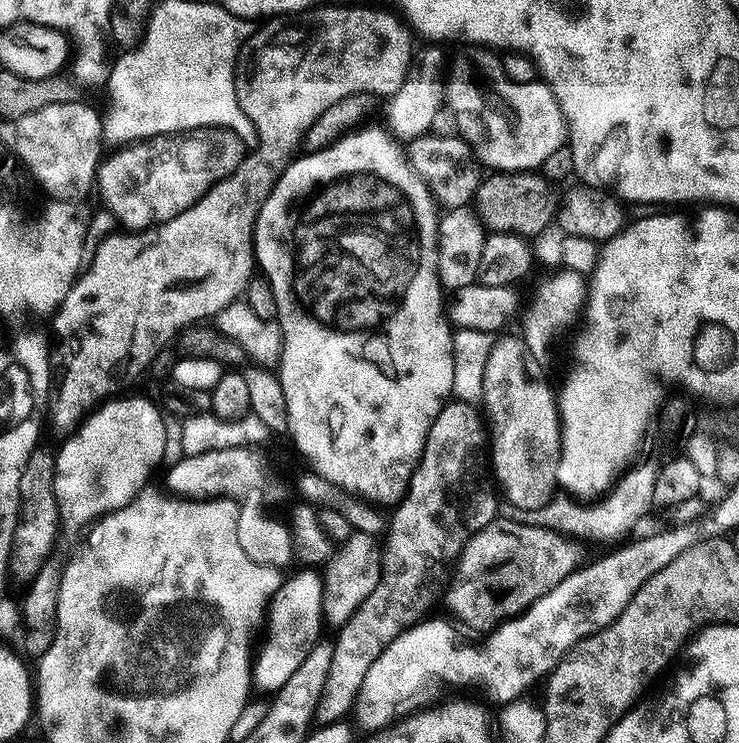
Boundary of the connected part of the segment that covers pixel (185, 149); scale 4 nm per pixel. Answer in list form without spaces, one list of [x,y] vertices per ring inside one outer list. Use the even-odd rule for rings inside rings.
[[[200,130],[195,134],[153,136],[150,140],[117,147],[113,152],[116,152],[113,156],[105,155],[101,159],[94,181],[95,187],[98,192],[100,188],[100,196],[104,199],[103,207],[112,212],[116,221],[125,229],[143,230],[170,222],[170,218],[178,218],[182,210],[194,206],[194,202],[198,202],[206,190],[229,176],[244,161],[246,148],[231,132]]]

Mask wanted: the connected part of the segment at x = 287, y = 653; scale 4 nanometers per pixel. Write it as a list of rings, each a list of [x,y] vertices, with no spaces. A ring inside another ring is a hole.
[[[301,567],[301,572],[296,573],[290,580],[285,579],[279,591],[276,592],[272,599],[269,612],[266,617],[266,629],[268,628],[268,638],[264,646],[259,647],[258,657],[254,664],[254,684],[257,689],[260,688],[267,694],[275,694],[278,689],[302,666],[306,654],[314,650],[314,646],[322,639],[323,628],[326,628],[324,619],[324,577],[315,567]]]

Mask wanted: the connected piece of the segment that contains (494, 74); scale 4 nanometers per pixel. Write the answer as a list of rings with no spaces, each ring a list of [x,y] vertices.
[[[484,50],[472,60],[472,68],[460,68],[446,86],[446,104],[456,111],[460,119],[459,135],[475,151],[479,163],[498,172],[531,172],[539,169],[554,154],[565,147],[570,136],[568,117],[565,116],[552,87],[541,82],[514,82],[506,78],[501,57],[495,51]]]

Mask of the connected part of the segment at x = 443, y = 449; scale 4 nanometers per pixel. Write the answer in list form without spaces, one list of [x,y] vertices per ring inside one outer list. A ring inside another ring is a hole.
[[[455,398],[449,399],[448,403],[444,405],[444,409],[438,414],[438,418],[434,418],[434,426],[430,426],[430,434],[426,438],[426,446],[422,458],[418,462],[418,466],[414,470],[414,474],[408,483],[408,489],[399,504],[395,505],[390,512],[390,527],[386,532],[386,539],[382,544],[382,567],[380,569],[380,581],[378,586],[374,586],[374,590],[370,590],[370,598],[366,598],[366,602],[362,602],[362,606],[358,606],[358,610],[354,610],[354,614],[345,624],[339,625],[337,636],[334,636],[334,658],[330,666],[330,674],[326,678],[326,686],[322,690],[322,698],[316,707],[315,723],[334,724],[345,719],[344,716],[353,711],[356,706],[356,699],[358,692],[362,690],[362,682],[366,679],[366,670],[370,670],[370,666],[374,663],[374,658],[378,658],[378,654],[382,654],[382,650],[386,650],[386,646],[390,646],[390,642],[394,642],[394,638],[398,638],[398,634],[402,634],[408,628],[413,628],[414,625],[420,623],[429,615],[428,612],[432,608],[432,604],[441,603],[442,597],[445,595],[446,589],[450,584],[450,566],[448,570],[448,563],[455,561],[459,557],[460,552],[464,549],[464,544],[468,539],[476,533],[480,532],[486,526],[490,526],[493,520],[497,519],[498,512],[496,512],[496,496],[498,498],[498,488],[494,483],[493,470],[490,467],[490,435],[489,429],[486,427],[485,417],[482,415],[481,409],[474,404],[467,404],[465,400],[457,400]]]

